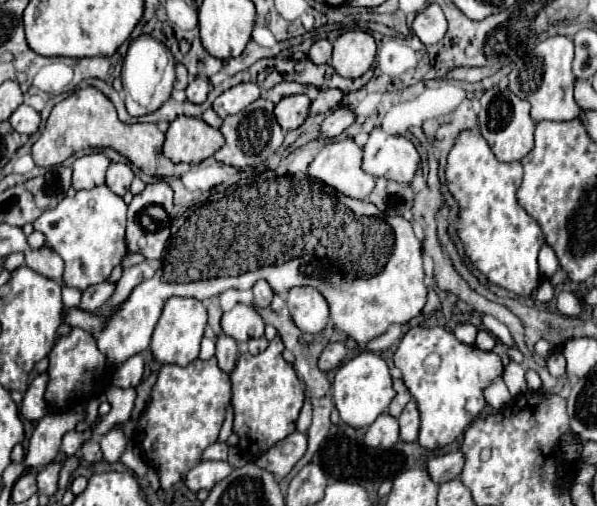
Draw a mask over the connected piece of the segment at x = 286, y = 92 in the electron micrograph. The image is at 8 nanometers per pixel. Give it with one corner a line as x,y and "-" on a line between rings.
281,82
281,84
277,84
277,86
273,86
271,90
269,90
269,100
271,102
279,102
281,98
285,98
285,96
293,96
293,94
305,94
309,90
309,86
305,86
305,84
297,84
297,82

